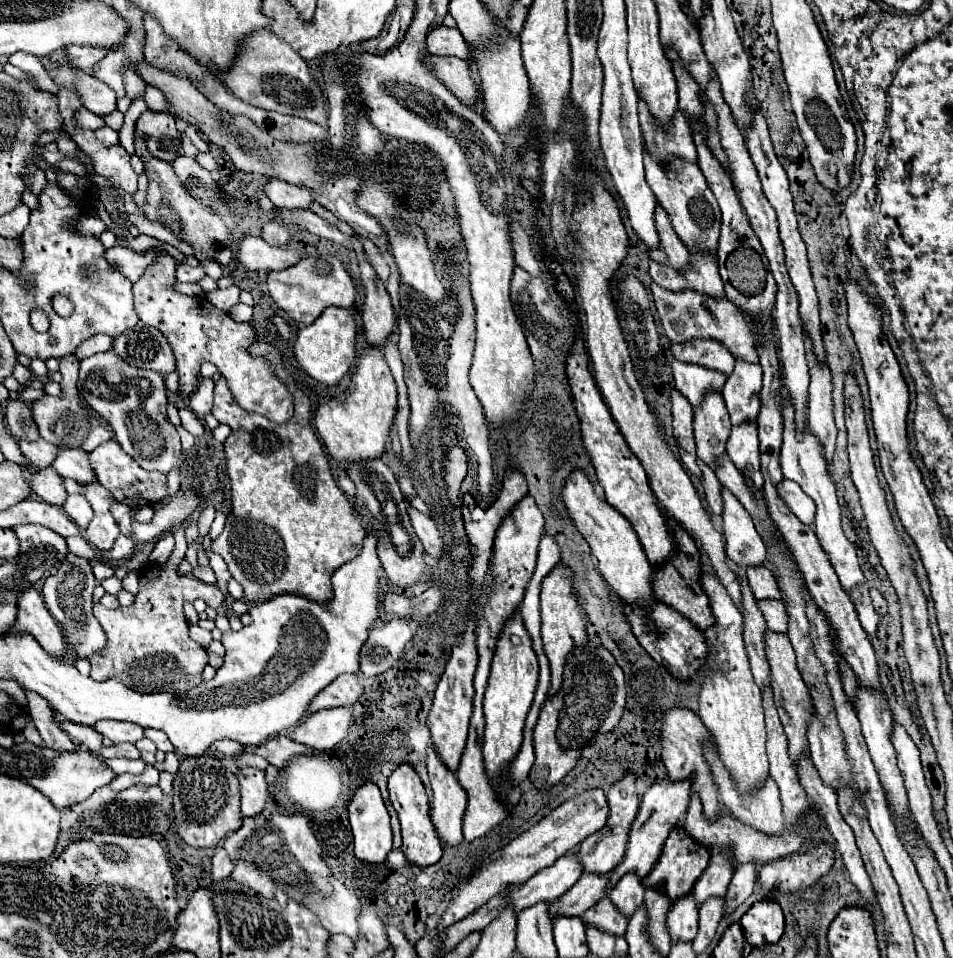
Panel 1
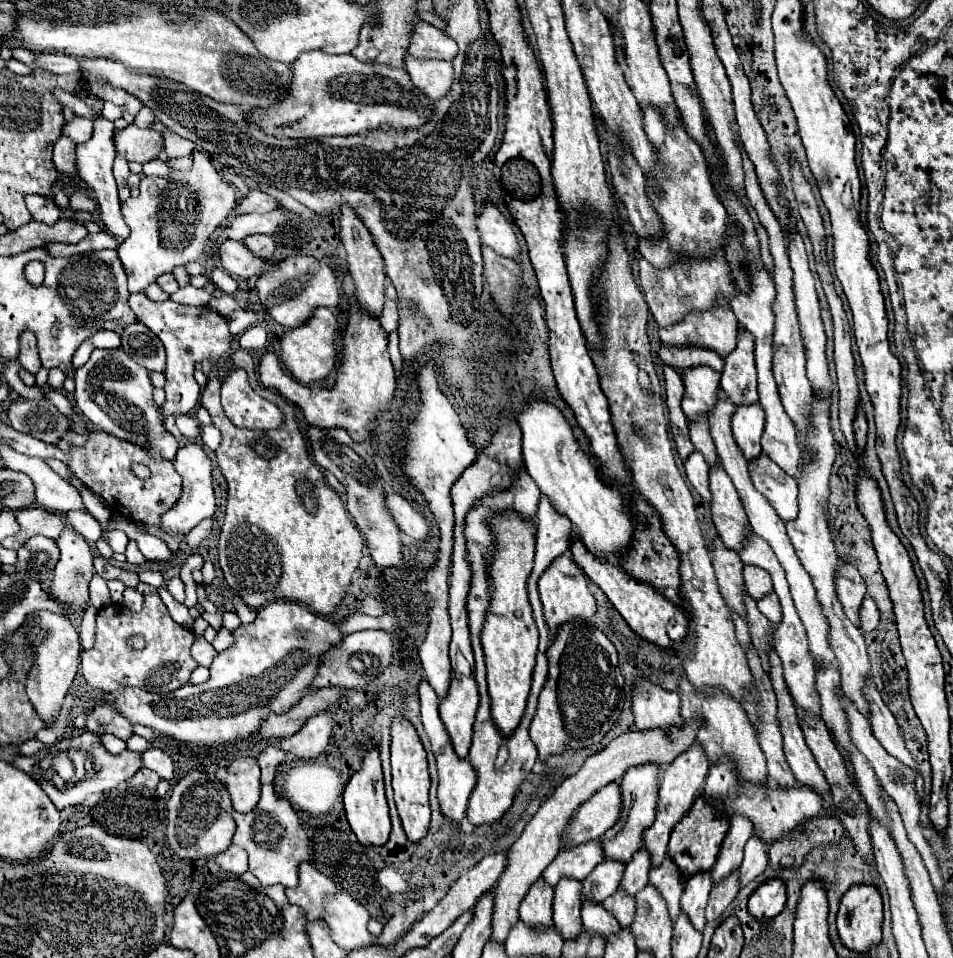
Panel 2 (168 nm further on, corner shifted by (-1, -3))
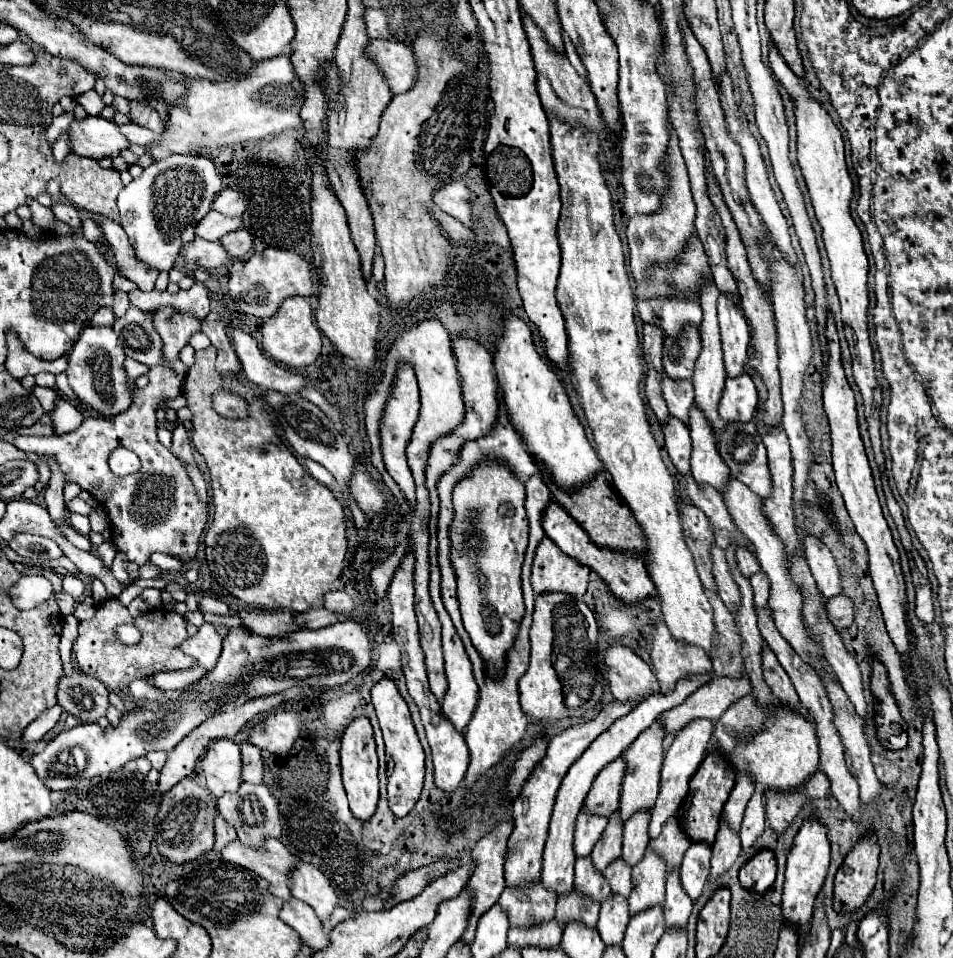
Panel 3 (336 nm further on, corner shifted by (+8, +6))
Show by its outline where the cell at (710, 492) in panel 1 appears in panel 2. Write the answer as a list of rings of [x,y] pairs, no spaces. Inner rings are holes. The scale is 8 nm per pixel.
[[[694,452],[686,462],[684,462],[684,468],[686,468],[686,476],[690,480],[690,484],[698,490],[698,494],[710,502],[712,500],[712,494],[710,494],[710,488],[708,488],[708,474],[710,474],[710,466],[704,462],[704,456],[700,452]]]

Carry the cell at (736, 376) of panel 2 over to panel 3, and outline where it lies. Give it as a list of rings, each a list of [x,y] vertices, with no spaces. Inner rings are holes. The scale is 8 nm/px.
[[[719,295],[719,327],[725,355],[725,369],[729,377],[737,377],[743,373],[743,363],[747,359],[749,347],[749,325],[741,311],[741,305],[735,303],[733,295]]]

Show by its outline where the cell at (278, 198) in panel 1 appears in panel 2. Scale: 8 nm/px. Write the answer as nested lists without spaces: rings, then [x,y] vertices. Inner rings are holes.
[[[250,190],[250,194],[236,206],[238,214],[246,212],[272,212],[278,208],[278,202],[260,190]]]

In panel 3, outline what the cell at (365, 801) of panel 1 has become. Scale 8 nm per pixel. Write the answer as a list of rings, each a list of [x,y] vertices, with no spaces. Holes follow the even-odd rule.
[[[367,717],[353,719],[347,729],[341,735],[341,779],[343,787],[349,797],[349,807],[357,819],[367,821],[379,801],[379,781],[377,781],[377,753],[375,753],[375,739],[373,739],[373,727]]]

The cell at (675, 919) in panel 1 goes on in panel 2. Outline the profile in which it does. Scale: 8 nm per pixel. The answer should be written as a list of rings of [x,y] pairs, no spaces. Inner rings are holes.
[[[708,872],[696,874],[686,880],[682,898],[680,898],[680,910],[688,916],[690,924],[702,932],[706,918],[704,918],[704,908],[708,902],[708,894],[712,888],[712,878],[708,878]]]

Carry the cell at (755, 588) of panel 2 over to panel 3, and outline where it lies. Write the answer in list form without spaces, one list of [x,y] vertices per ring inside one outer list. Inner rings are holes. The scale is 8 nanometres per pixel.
[[[739,547],[735,555],[737,555],[737,565],[739,565],[739,571],[741,571],[745,577],[751,577],[753,573],[757,573],[757,571],[761,569],[761,567],[759,567],[757,557],[755,557],[749,549]]]

